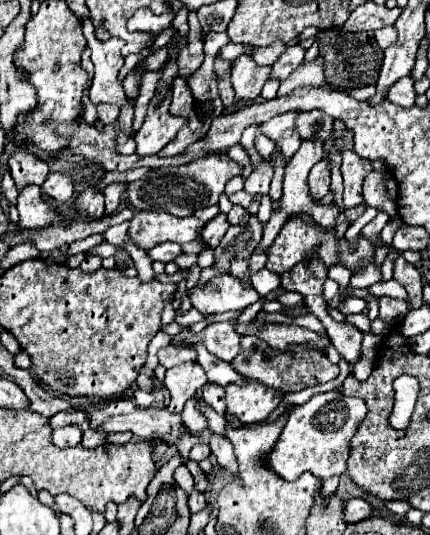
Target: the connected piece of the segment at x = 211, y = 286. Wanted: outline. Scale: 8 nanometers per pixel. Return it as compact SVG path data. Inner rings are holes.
M213 276L207 284L197 286L191 294L191 304L201 314L221 314L229 310L243 310L255 304L261 296L253 288L243 288L233 276Z

